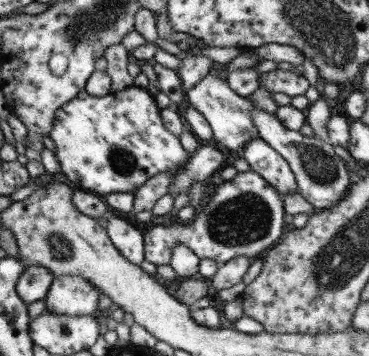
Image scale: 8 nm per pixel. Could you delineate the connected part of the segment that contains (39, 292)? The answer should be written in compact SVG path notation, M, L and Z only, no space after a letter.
M31 266L23 271L16 284L16 290L20 298L30 306L38 300L47 298L49 289L55 279L55 274L45 266Z

